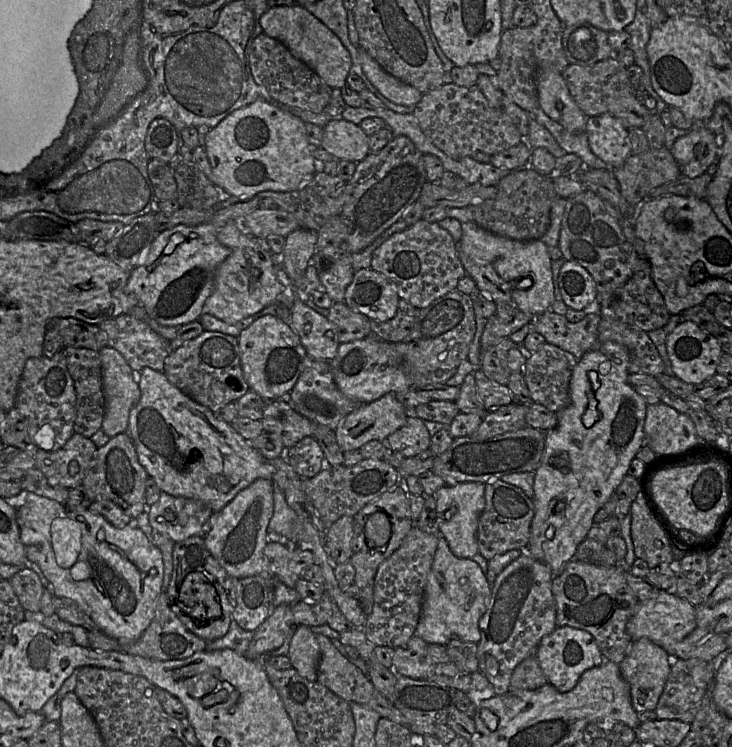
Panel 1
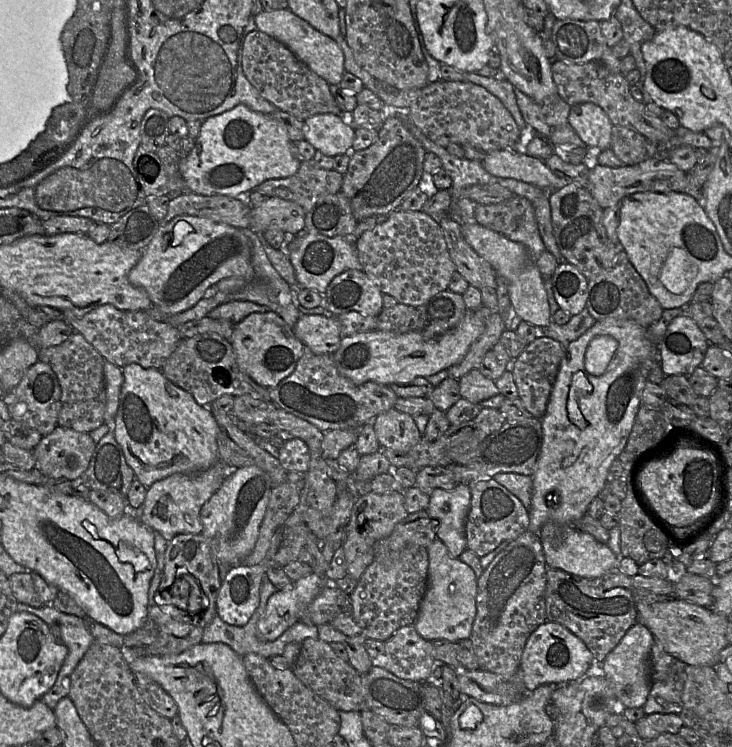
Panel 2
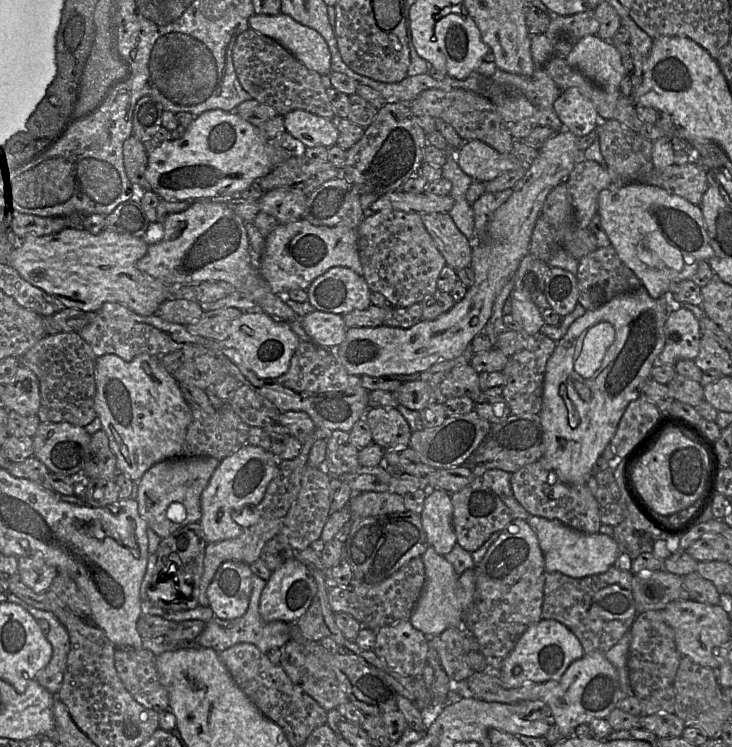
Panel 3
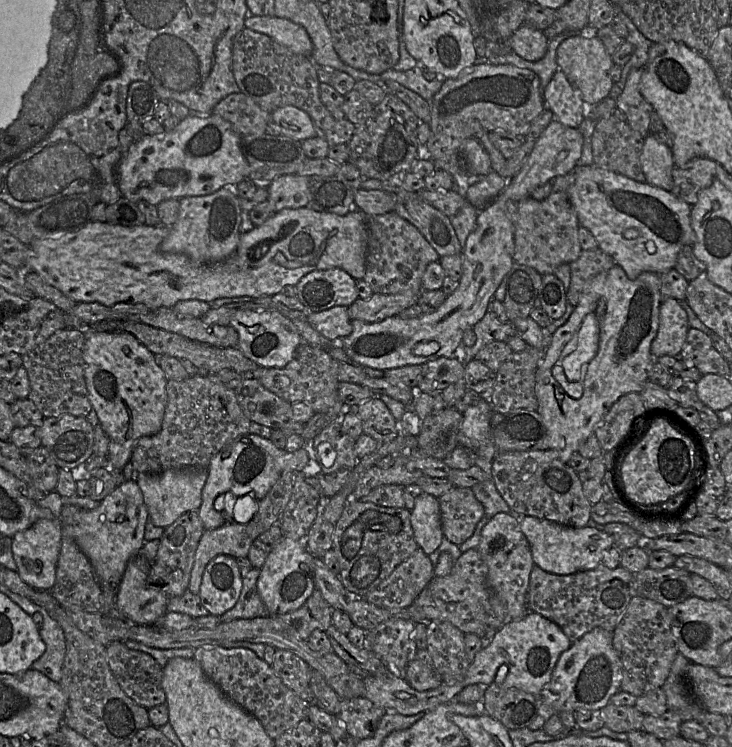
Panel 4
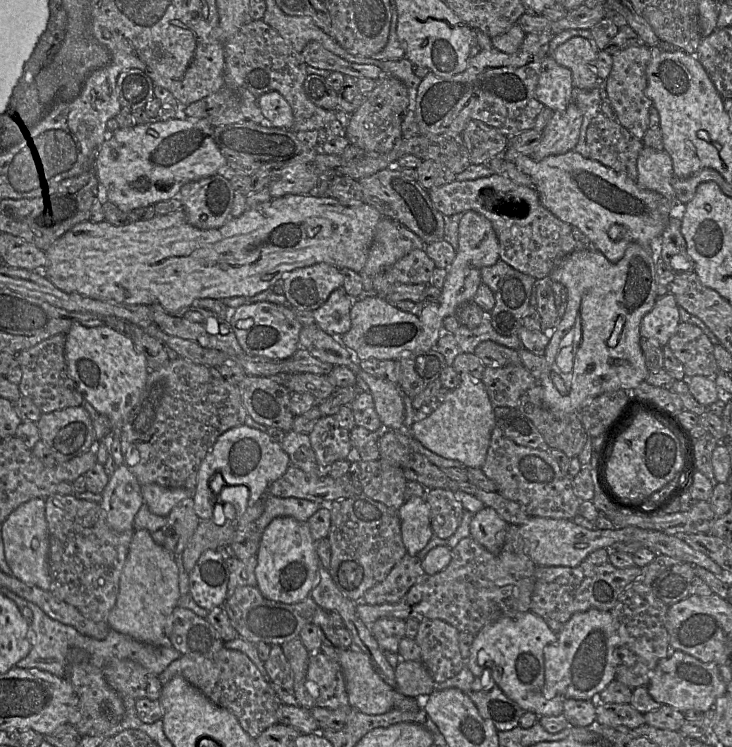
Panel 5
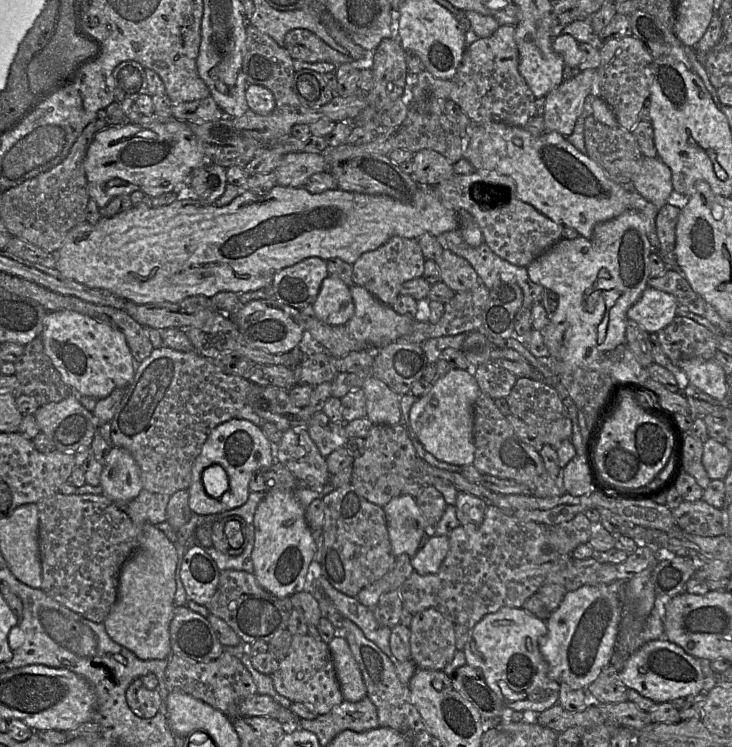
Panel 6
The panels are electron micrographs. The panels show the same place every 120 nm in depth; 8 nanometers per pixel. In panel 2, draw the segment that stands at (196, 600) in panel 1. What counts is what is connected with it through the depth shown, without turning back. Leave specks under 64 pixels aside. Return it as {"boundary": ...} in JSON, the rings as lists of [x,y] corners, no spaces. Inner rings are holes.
{"boundary":[[[189,573],[179,575],[178,587],[173,588],[170,594],[164,591],[158,593],[164,596],[164,600],[172,600],[170,604],[188,612],[199,612],[208,606],[207,595],[203,592],[198,579]]]}

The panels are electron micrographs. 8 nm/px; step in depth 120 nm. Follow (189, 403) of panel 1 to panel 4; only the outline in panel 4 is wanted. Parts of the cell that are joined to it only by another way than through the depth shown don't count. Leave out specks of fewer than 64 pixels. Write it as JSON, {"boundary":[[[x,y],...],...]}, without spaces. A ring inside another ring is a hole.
{"boundary":[[[85,329],[83,349],[84,378],[88,397],[108,439],[107,464],[109,469],[121,470],[130,462],[134,443],[143,436],[160,431],[167,403],[167,377],[156,362],[156,355],[125,331],[97,331]]]}

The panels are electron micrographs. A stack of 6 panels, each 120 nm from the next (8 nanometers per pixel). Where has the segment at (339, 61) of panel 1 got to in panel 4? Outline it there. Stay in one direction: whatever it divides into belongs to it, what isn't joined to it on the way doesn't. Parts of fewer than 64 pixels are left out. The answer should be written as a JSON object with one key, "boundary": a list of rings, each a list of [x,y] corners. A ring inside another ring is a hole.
{"boundary":[[[248,15],[244,25],[271,37],[298,55],[310,57],[312,53],[313,44],[305,28],[286,18]]]}

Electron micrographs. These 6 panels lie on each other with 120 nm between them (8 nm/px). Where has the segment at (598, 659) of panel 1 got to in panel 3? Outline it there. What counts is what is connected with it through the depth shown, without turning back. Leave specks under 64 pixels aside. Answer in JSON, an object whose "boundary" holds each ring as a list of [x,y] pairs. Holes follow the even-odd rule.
{"boundary":[[[541,619],[531,624],[520,636],[515,647],[503,662],[499,679],[504,688],[520,688],[527,683],[558,682],[568,667],[585,655],[579,639],[566,626]]]}

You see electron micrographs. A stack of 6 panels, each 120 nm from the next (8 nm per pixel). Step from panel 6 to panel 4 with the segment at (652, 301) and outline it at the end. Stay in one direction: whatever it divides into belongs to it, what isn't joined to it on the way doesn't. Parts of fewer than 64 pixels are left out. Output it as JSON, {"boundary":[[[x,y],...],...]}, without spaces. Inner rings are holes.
{"boundary":[[[665,298],[662,300],[659,310],[659,327],[654,340],[651,343],[651,354],[655,358],[660,356],[679,356],[685,343],[687,332],[690,326],[688,316],[681,307],[678,300],[674,298]]]}

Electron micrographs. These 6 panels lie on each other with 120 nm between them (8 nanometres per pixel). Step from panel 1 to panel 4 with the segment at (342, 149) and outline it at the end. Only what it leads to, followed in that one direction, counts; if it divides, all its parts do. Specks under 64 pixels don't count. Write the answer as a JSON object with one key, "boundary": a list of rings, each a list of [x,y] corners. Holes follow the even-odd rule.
{"boundary":[[[287,105],[270,113],[272,122],[279,125],[291,138],[302,142],[305,139],[321,135],[315,128],[310,116],[303,110]]]}

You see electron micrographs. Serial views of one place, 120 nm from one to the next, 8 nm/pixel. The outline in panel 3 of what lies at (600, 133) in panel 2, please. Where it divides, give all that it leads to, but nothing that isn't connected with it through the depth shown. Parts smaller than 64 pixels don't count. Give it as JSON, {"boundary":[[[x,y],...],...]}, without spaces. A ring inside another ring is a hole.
{"boundary":[[[576,88],[563,90],[554,102],[554,110],[565,129],[578,138],[588,135],[600,123],[592,101]]]}

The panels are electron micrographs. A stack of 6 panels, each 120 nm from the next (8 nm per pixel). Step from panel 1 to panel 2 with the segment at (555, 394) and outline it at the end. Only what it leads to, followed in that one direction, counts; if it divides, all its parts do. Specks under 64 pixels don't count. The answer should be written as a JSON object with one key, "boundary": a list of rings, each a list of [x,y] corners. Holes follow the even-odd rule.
{"boundary":[[[539,336],[526,345],[523,352],[516,359],[512,359],[507,370],[510,370],[513,374],[518,390],[518,398],[533,417],[540,419],[544,415],[564,356],[565,350],[558,341]]]}

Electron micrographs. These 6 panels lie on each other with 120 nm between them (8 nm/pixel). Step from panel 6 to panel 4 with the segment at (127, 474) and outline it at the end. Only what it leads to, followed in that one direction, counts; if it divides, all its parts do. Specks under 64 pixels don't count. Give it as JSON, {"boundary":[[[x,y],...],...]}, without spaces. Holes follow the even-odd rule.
{"boundary":[[[129,479],[117,486],[94,510],[80,511],[80,520],[74,526],[74,540],[88,558],[103,591],[116,590],[127,563],[145,544],[144,531],[148,511],[136,480]]]}

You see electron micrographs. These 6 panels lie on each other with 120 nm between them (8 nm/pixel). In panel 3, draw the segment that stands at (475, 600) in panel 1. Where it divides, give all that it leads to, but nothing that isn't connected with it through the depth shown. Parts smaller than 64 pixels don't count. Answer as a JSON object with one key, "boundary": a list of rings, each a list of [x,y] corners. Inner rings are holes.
{"boundary":[[[430,545],[421,558],[425,566],[425,584],[408,620],[426,636],[438,635],[452,627],[464,627],[464,611],[456,593],[459,575],[453,565]]]}

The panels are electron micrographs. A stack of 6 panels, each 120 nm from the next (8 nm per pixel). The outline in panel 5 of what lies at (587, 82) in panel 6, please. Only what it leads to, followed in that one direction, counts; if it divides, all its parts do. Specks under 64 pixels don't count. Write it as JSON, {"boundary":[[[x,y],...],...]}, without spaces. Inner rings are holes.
{"boundary":[[[573,102],[563,111],[553,111],[542,131],[540,143],[530,156],[539,161],[574,150],[580,136],[581,124],[582,113]]]}

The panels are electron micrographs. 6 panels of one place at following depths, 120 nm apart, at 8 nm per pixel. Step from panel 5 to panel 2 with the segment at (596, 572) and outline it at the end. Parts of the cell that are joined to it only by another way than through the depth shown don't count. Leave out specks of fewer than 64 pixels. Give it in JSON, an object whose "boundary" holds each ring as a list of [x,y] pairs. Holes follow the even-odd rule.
{"boundary":[[[617,565],[598,578],[583,578],[560,569],[548,568],[545,601],[546,622],[559,623],[570,630],[585,643],[598,662],[602,662],[637,623],[631,578]]]}

